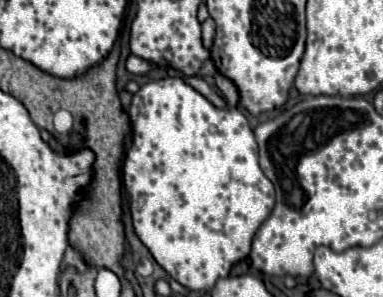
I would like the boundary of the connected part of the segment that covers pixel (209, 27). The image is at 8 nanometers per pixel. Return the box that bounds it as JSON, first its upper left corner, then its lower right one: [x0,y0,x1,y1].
[201,17,216,50]

